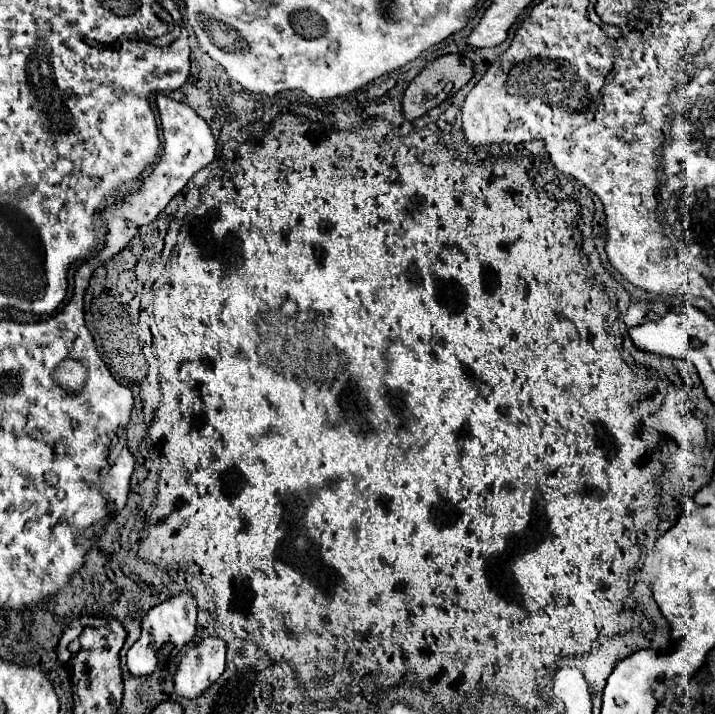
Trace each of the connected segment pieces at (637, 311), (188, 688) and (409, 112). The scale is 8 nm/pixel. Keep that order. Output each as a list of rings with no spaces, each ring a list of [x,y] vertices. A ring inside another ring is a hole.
[[[636,302],[636,304],[630,304],[628,312],[624,314],[626,326],[632,328],[632,326],[642,324],[644,318],[646,318],[646,314],[648,314],[650,310],[654,310],[654,312],[658,312],[658,314],[664,314],[668,308],[666,308],[664,302]]]
[[[206,636],[200,644],[190,646],[178,664],[174,692],[180,698],[198,698],[224,672],[226,646],[220,638]]]
[[[446,54],[440,56],[438,60],[434,60],[432,64],[428,64],[406,88],[404,100],[402,100],[402,110],[406,120],[414,120],[422,114],[426,114],[428,110],[432,110],[434,106],[442,104],[446,98],[450,98],[450,92],[446,90],[446,86],[452,82],[452,94],[456,94],[464,84],[468,84],[468,80],[474,76],[474,62],[460,56],[460,54]]]

